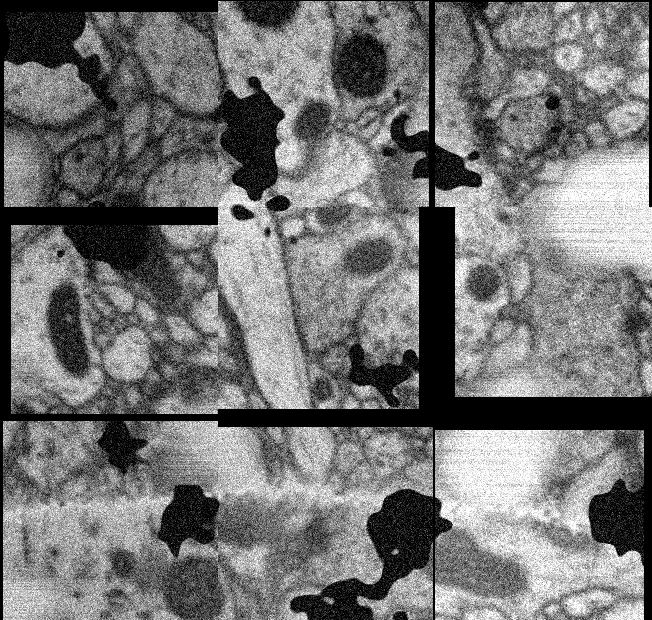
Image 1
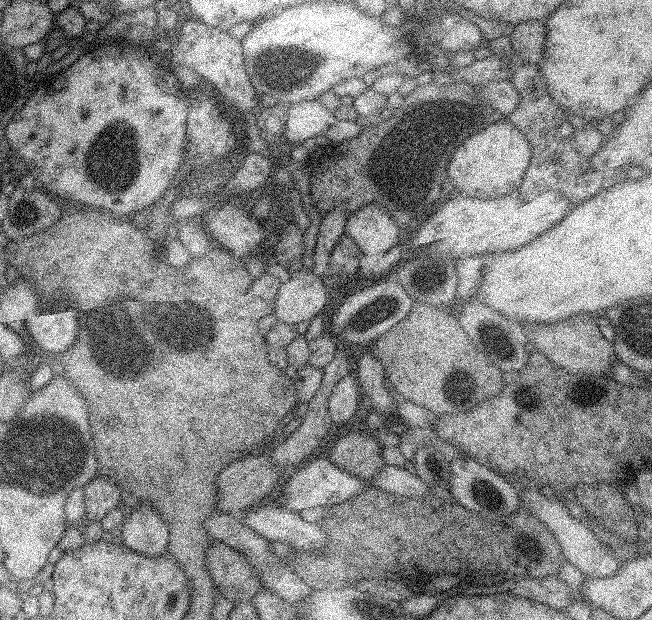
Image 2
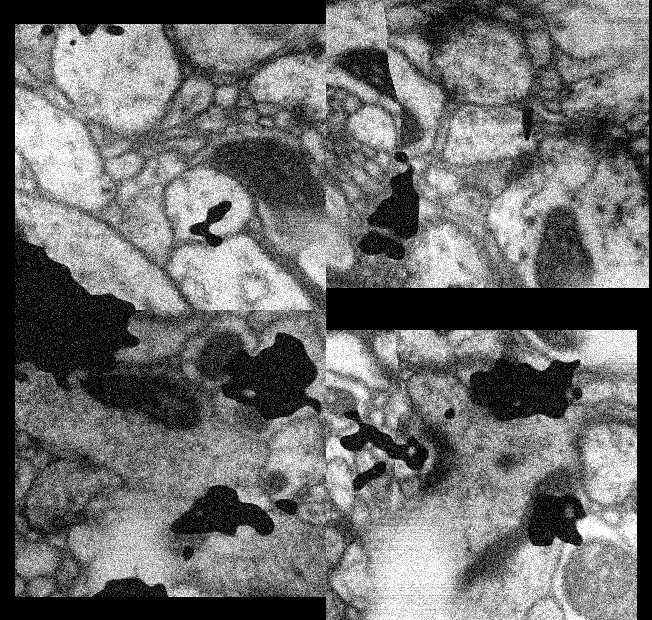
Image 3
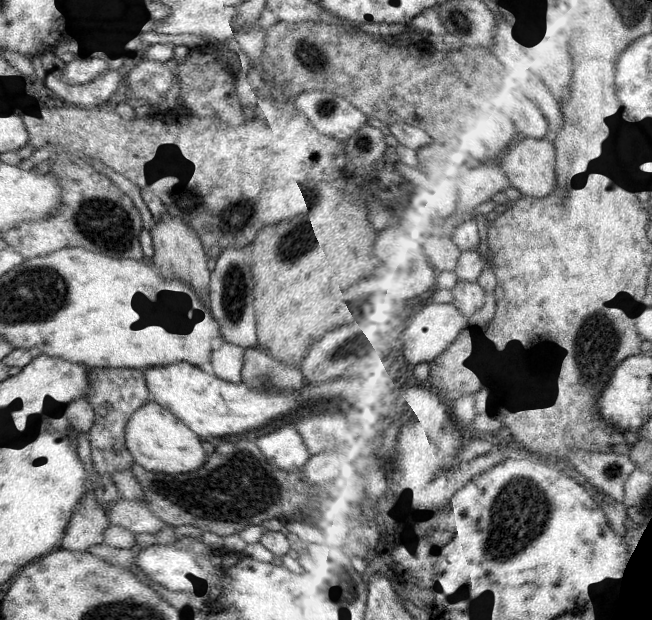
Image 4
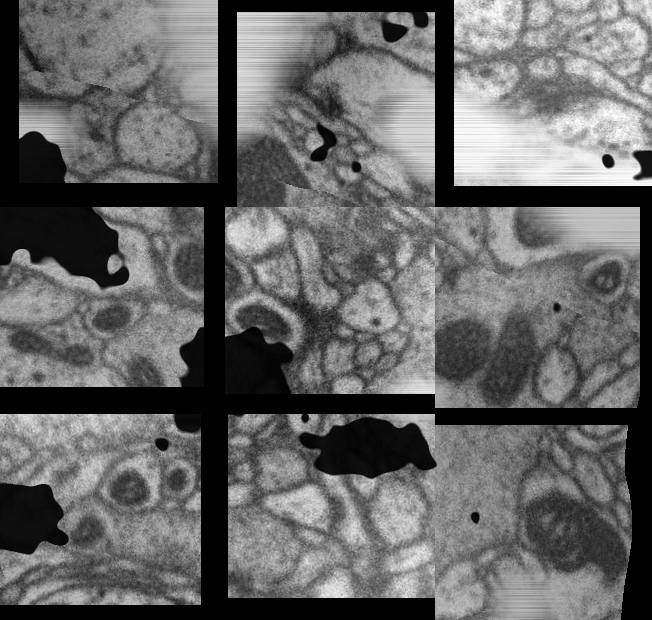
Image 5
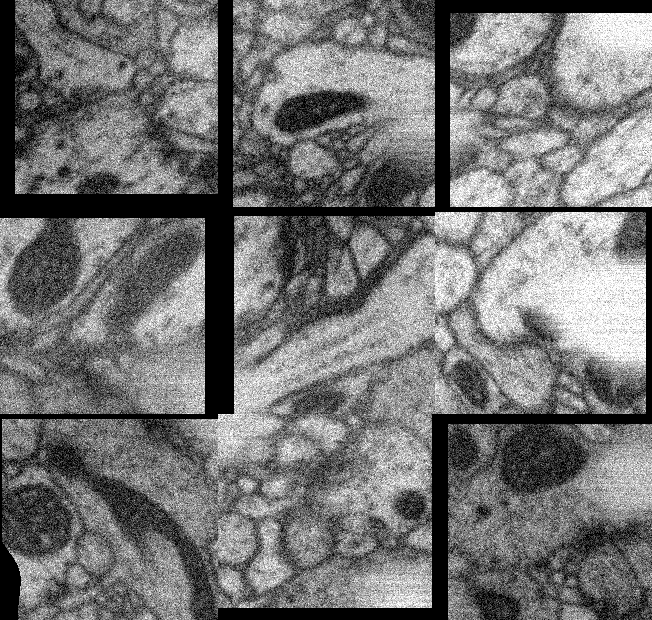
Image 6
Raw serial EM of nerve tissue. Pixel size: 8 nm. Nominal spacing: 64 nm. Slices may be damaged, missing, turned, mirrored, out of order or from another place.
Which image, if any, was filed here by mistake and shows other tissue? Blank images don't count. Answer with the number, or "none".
none

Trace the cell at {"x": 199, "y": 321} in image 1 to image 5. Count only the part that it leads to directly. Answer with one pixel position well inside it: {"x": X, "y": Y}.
{"x": 256, "y": 231}

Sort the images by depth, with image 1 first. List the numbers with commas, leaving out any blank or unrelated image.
1, 6, 3, 4, 2, 5

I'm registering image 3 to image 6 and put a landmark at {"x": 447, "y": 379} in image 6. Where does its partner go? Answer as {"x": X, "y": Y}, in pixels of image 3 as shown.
{"x": 252, "y": 349}

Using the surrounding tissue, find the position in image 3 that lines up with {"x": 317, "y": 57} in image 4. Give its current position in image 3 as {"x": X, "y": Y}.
{"x": 178, "y": 540}

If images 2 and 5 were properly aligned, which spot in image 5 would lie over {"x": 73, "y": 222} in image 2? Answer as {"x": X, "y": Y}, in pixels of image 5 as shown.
{"x": 557, "y": 283}

